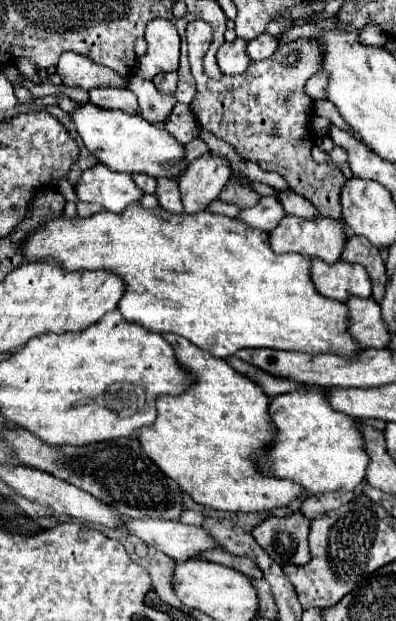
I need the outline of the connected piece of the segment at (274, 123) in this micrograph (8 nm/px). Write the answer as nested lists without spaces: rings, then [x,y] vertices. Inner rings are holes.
[[[194,20],[186,28],[186,38],[192,74],[198,84],[194,96],[198,124],[232,144],[246,160],[284,176],[290,188],[313,202],[321,216],[340,218],[340,190],[344,188],[346,176],[330,164],[316,164],[310,154],[312,146],[316,144],[316,134],[310,130],[314,100],[304,92],[304,84],[320,70],[320,50],[316,50],[316,42],[296,38],[280,46],[272,58],[264,62],[250,62],[250,68],[244,74],[224,76],[216,82],[210,80],[202,70],[202,58],[212,42],[212,26],[208,26],[204,20]],[[292,50],[300,52],[300,60],[296,66],[288,68],[284,66],[284,58]],[[324,202],[338,204],[331,206]]]

